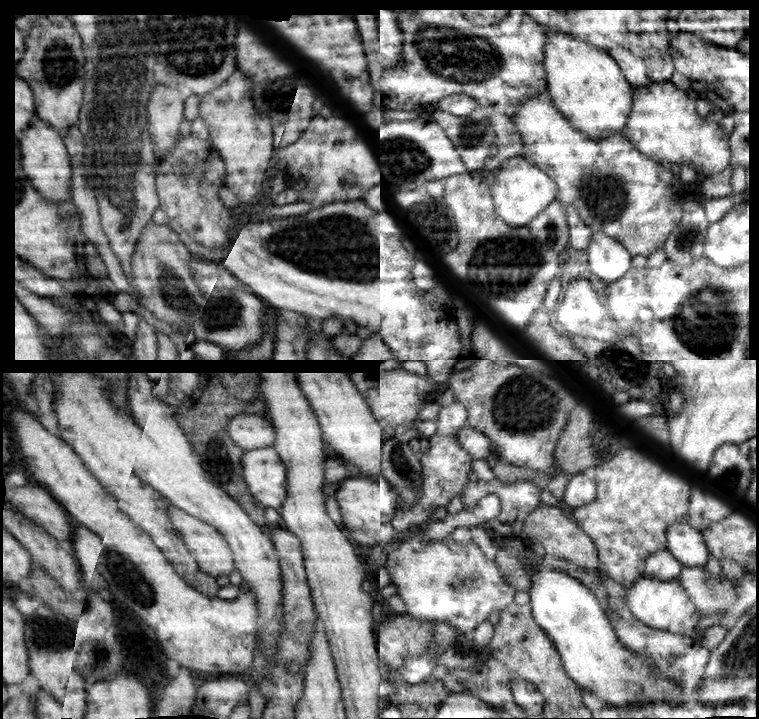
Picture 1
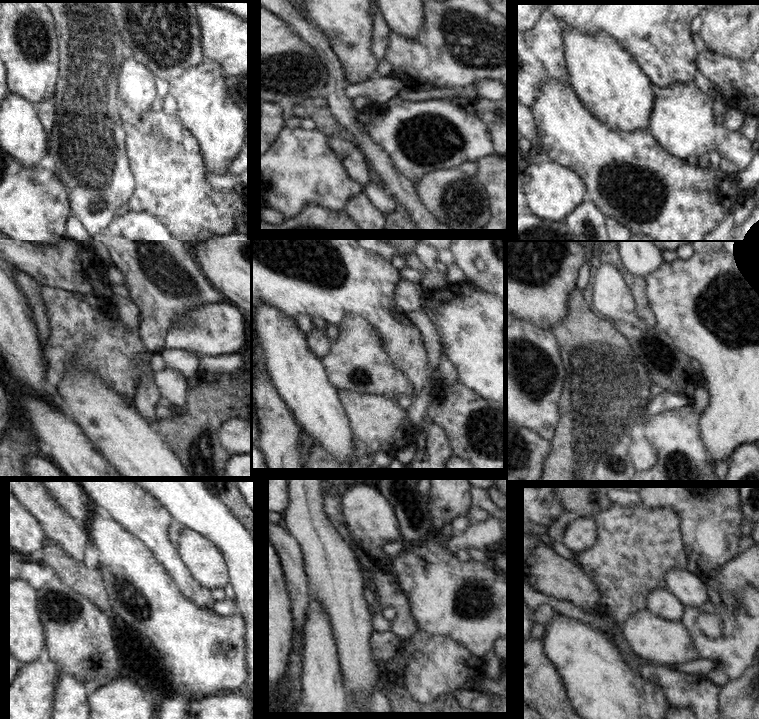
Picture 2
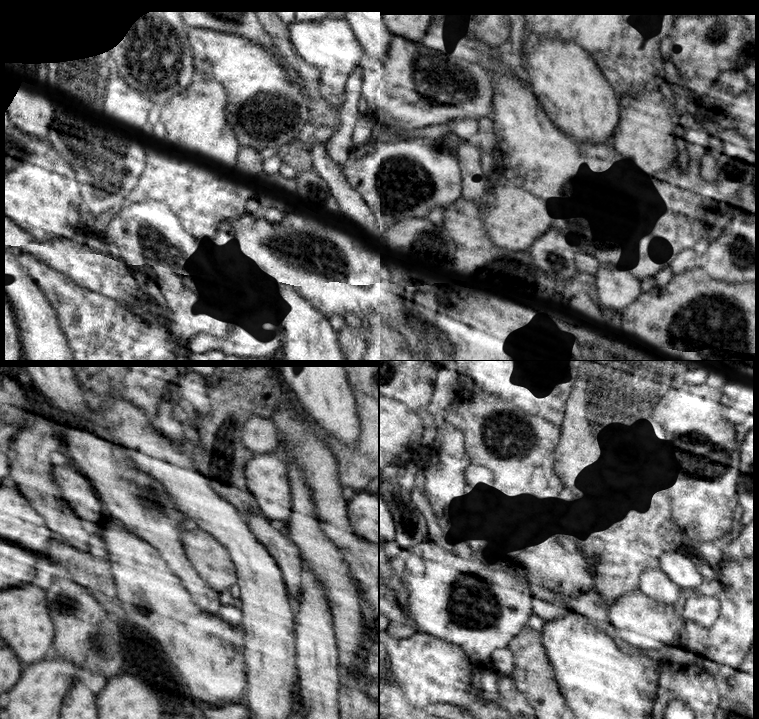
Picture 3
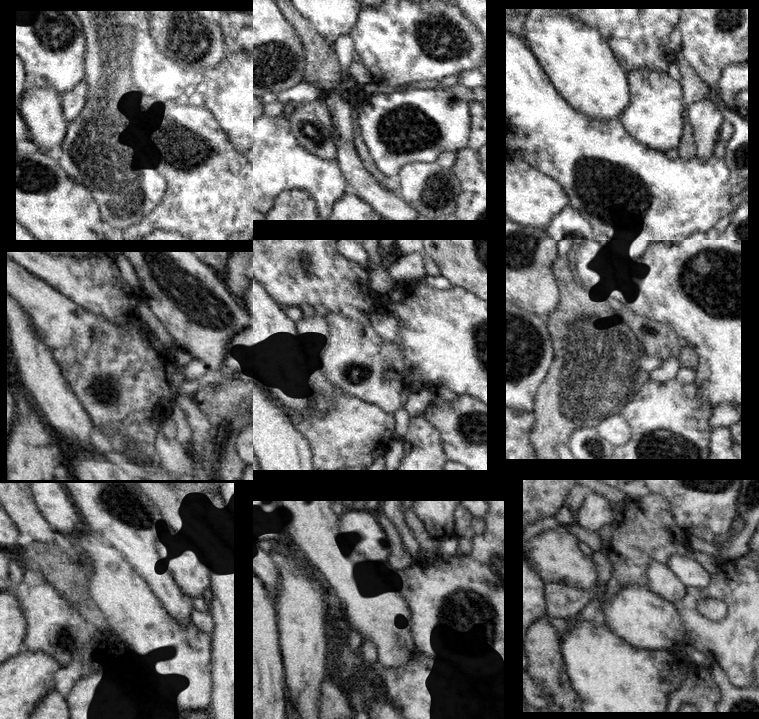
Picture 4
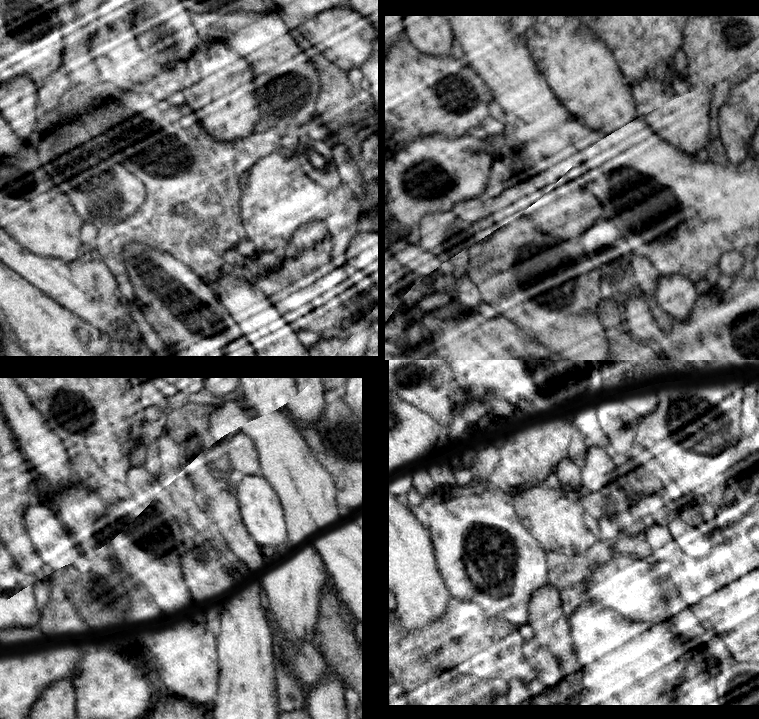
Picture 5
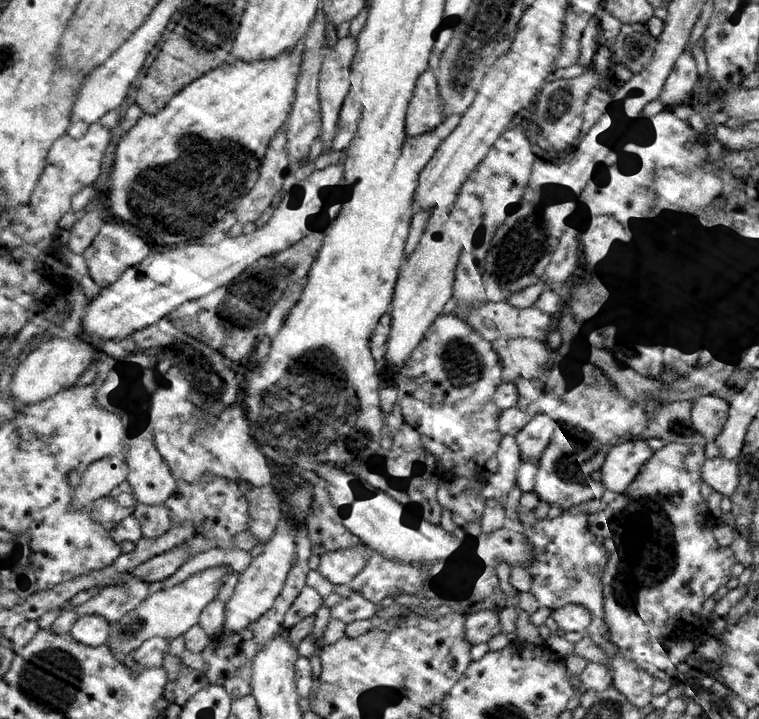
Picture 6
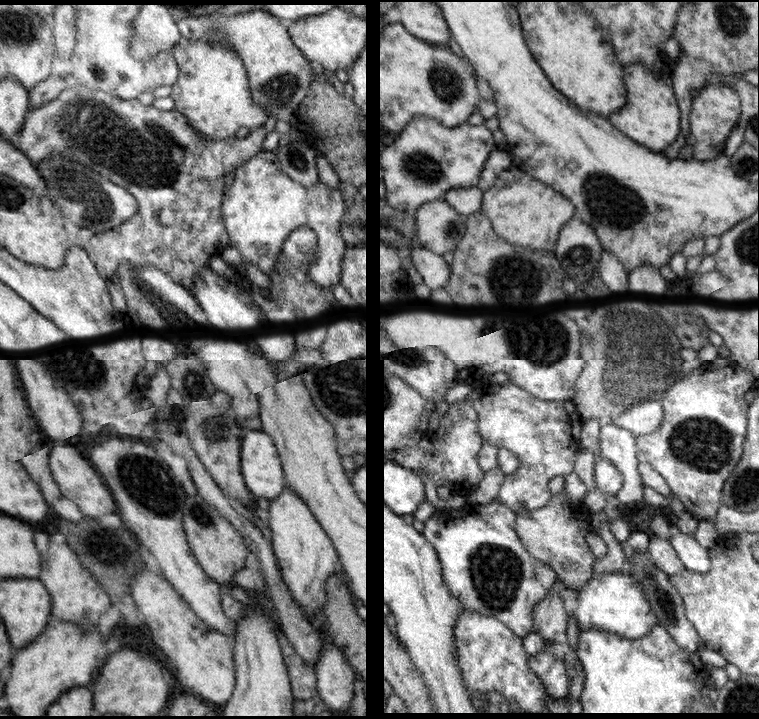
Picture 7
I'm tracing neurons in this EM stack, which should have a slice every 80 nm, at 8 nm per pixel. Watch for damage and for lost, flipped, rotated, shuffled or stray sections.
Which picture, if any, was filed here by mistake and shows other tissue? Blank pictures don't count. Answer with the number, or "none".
6

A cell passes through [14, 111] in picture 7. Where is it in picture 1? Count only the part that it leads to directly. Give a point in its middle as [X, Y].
[46, 159]

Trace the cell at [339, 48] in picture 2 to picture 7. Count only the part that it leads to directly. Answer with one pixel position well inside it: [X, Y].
[335, 40]

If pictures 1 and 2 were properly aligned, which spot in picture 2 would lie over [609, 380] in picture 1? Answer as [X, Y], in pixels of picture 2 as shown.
[636, 373]

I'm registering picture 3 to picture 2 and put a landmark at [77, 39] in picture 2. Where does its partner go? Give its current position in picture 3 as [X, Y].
[65, 71]

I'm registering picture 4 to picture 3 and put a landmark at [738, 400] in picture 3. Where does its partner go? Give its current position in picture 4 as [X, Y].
[703, 401]

